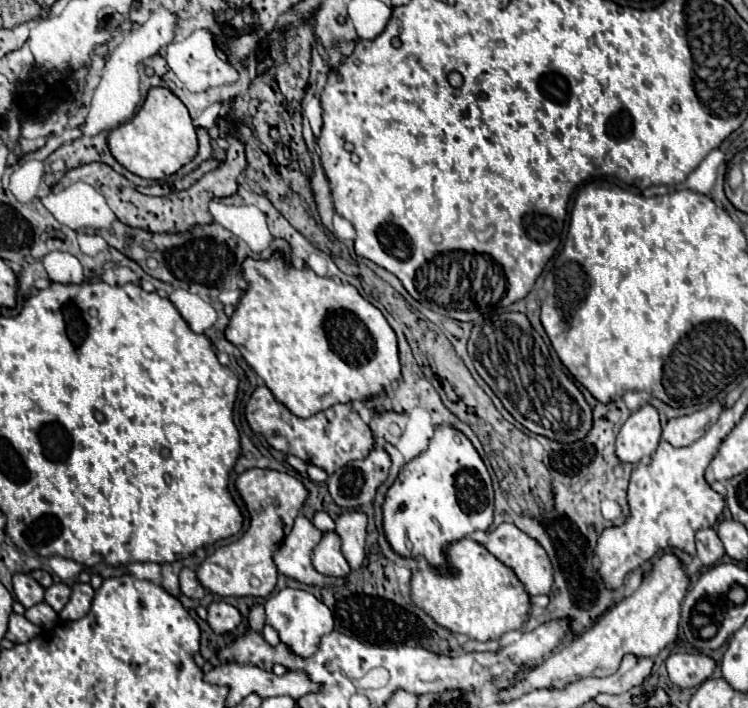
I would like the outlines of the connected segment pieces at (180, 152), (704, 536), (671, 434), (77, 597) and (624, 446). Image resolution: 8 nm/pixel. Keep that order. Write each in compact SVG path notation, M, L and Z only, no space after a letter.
M164 87L150 89L142 109L134 115L134 119L122 123L110 133L108 145L116 161L130 173L156 181L168 179L180 167L190 163L198 153L196 127L192 125L192 117L186 105L182 105L182 101L178 101L178 97L174 97L174 93Z
M702 529L696 533L696 549L702 565L712 567L724 557L724 545L714 529Z
M712 403L702 411L696 411L692 415L670 419L664 427L664 441L668 441L672 447L686 447L692 445L722 413L722 403Z
M78 583L72 587L72 597L66 607L60 611L62 621L74 621L88 615L90 605L94 599L94 589L88 583Z
M644 405L628 417L616 437L616 455L622 463L638 463L650 457L660 441L660 419L652 405Z

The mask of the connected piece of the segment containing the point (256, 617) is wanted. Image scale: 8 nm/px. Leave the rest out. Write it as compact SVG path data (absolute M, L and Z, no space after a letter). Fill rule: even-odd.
M254 605L254 607L250 609L248 621L250 621L250 629L252 629L252 631L262 633L262 629L264 629L264 613L262 613L262 605Z

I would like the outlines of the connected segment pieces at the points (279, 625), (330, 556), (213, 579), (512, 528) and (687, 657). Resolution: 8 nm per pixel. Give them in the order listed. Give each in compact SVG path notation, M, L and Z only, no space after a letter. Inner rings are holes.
M282 589L274 597L270 597L264 605L266 609L266 625L274 627L280 641L298 657L310 657L314 655L320 643L320 637L330 633L334 629L334 617L330 609L318 601L312 593L302 589Z
M334 531L324 533L322 541L314 547L312 565L318 573L330 575L330 577L342 577L350 573L350 567L340 551L340 537Z
M248 469L236 479L236 487L252 515L248 531L234 543L216 549L198 569L198 579L206 589L220 597L267 598L278 580L278 570L272 555L280 549L284 535L292 529L294 519L300 515L308 489L304 483L288 473L274 469Z
M512 523L498 525L494 531L488 533L488 537L490 537L490 541L486 543L486 549L518 575L518 579L524 583L524 587L530 595L548 595L550 593L552 563L544 551L544 547L536 539L532 539L530 535L526 535Z
M674 653L666 659L670 681L682 689L698 687L704 683L712 675L714 667L714 659L702 653Z

